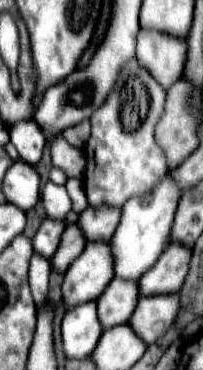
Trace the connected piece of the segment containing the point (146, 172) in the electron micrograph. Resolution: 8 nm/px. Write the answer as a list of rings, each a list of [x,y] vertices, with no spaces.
[[[126,73],[120,75],[114,91],[108,95],[106,103],[94,111],[90,117],[92,121],[92,137],[86,143],[86,175],[84,175],[84,191],[88,203],[92,207],[122,207],[126,199],[134,195],[146,195],[162,181],[166,175],[166,159],[162,149],[154,143],[154,127],[162,117],[164,99],[158,95],[158,111],[148,113],[148,129],[134,129],[126,131],[122,125],[122,89],[124,89]]]

